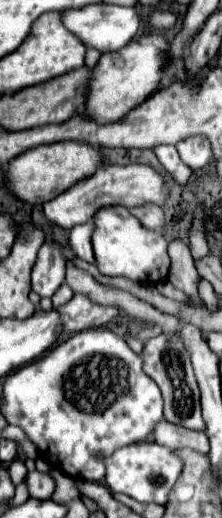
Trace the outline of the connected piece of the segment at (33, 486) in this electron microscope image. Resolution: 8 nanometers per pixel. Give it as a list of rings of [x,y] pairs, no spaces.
[[[30,472],[26,476],[26,484],[28,484],[32,498],[50,498],[56,488],[54,478],[50,474],[42,474],[42,472]]]

